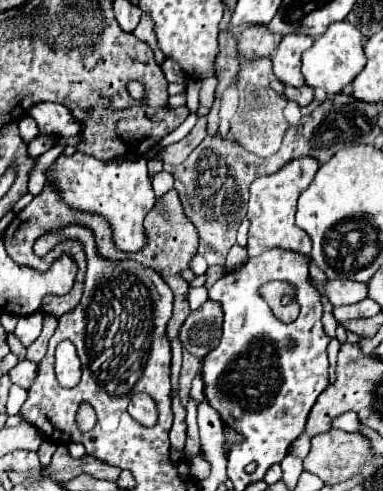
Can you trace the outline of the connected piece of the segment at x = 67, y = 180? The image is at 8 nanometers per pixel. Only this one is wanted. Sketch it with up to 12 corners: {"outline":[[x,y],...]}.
{"outline":[[60,154],[46,170],[72,210],[102,216],[120,252],[146,244],[144,158]]}

